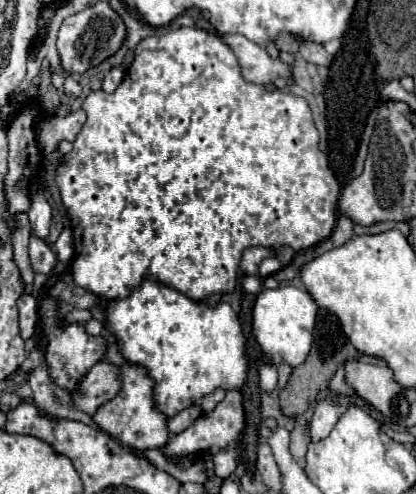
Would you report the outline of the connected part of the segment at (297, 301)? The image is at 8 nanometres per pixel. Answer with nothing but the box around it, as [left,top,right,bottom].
[253,287,317,391]

